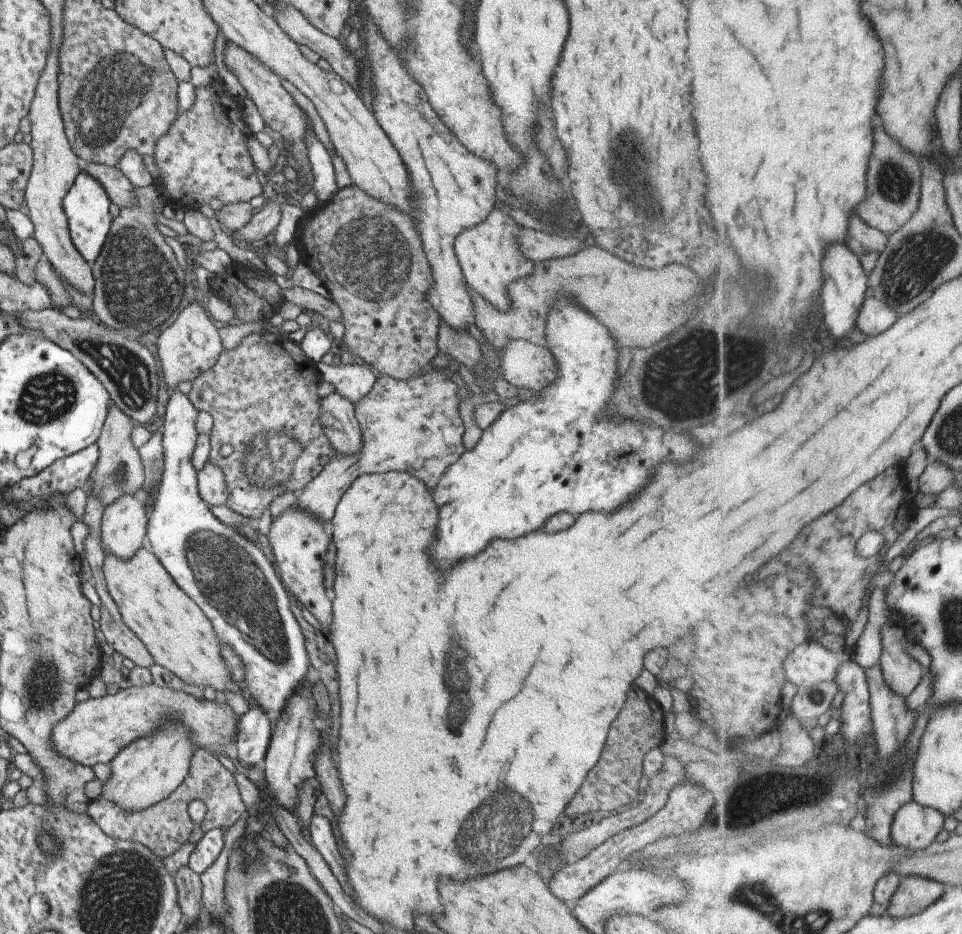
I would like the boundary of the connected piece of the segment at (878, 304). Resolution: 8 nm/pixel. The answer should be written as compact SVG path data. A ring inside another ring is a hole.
M872 295L865 299L860 316L859 328L867 336L885 332L895 322L895 318L899 318L895 309L892 309L885 301L879 300Z

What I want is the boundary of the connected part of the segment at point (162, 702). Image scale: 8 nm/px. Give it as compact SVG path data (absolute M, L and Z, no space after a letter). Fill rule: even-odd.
M149 683L75 704L71 712L52 728L50 740L58 755L74 760L74 763L91 768L95 765L107 766L124 746L150 735L170 719L188 729L195 748L201 748L216 758L219 755L226 756L223 751L225 744L236 738L238 718L221 698L217 701L197 699L183 690L171 690Z

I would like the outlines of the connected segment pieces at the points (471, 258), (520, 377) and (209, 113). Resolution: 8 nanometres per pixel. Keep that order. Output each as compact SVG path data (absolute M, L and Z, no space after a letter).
M491 207L486 217L474 227L464 228L453 241L453 250L464 282L496 309L510 309L506 288L515 280L527 276L534 267L518 247L520 226L499 207Z
M509 341L498 353L501 377L515 388L539 392L557 376L553 356L543 346Z
M216 79L206 87L195 88L194 92L196 98L190 110L185 113L179 111L171 128L154 143L154 166L160 172L160 175L153 180L153 184L159 189L159 194L165 202L169 202L169 204L173 204L179 208L196 209L202 204L208 204L209 200L213 200L213 198L217 198L223 205L229 203L247 203L253 196L261 194L263 176L254 168L251 157L247 153L246 142L252 134L249 128L241 121L241 103L237 99L234 99L233 96L225 96L225 88L221 88L221 84Z

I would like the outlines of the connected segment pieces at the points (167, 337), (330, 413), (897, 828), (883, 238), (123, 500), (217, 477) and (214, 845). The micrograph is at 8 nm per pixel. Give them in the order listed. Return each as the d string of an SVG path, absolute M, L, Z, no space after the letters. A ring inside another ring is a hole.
M198 300L190 302L189 306L183 307L174 322L157 336L155 342L157 358L159 358L163 382L170 394L177 391L176 386L179 383L193 381L202 372L209 370L223 350L218 335L218 324L203 312L203 307L204 303L199 303Z
M333 391L318 403L320 429L335 452L345 455L358 453L361 435L351 401Z
M918 801L904 804L895 815L892 824L892 839L905 849L922 851L929 848L943 830L945 814Z
M851 214L849 218L849 246L853 252L861 256L861 252L875 251L881 254L889 242L889 235L876 228L869 228L857 214Z
M121 495L105 507L99 540L104 554L126 561L145 544L147 514L140 495Z
M206 461L196 472L196 481L200 499L209 507L225 504L228 492L220 466Z
M226 829L208 830L202 838L195 844L191 854L188 857L188 867L201 874L205 868L213 864L213 860L219 856L223 846L223 833Z

